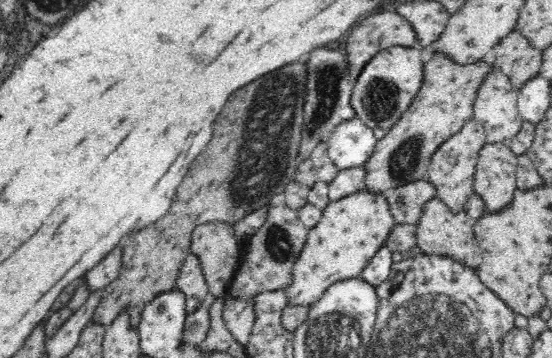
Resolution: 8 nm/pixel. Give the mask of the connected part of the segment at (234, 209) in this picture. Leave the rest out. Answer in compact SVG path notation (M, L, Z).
M306 61L286 65L282 71L272 75L262 75L234 93L220 113L220 123L214 127L214 137L198 159L194 159L188 177L182 179L170 209L158 221L136 230L122 241L122 267L119 276L104 287L102 297L92 322L108 327L119 313L126 308L130 316L130 326L139 325L142 311L159 293L175 287L176 277L182 262L190 254L191 235L197 225L213 221L233 225L255 209L269 206L276 195L284 193L290 181L294 181L301 142L301 129L304 121L304 95L306 95Z

